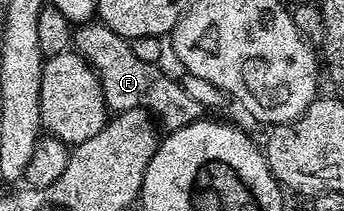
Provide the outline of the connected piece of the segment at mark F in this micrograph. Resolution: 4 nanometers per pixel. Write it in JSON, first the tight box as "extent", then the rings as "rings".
{"extent":[70,20,206,132],"rings":[[[96,20],[77,25],[72,31],[70,46],[88,61],[100,78],[104,103],[108,105],[109,111],[146,110],[168,132],[186,128],[205,117],[206,108],[198,104],[198,100],[193,100],[177,79],[175,82],[170,75],[163,74],[157,63],[138,60],[132,51],[131,41],[118,36],[109,26]]]}

